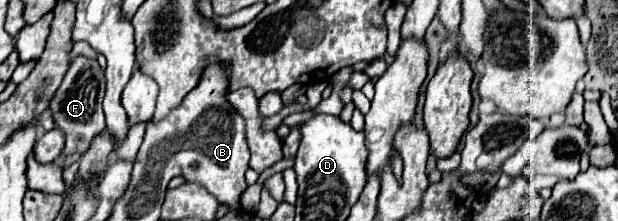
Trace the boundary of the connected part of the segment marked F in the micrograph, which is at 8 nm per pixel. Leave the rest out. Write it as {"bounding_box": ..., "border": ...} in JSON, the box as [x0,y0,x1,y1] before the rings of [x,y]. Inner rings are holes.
{"bounding_box":[51,57,105,155],"border":[[[75,57],[59,91],[55,93],[55,97],[51,101],[51,113],[53,113],[55,125],[67,137],[63,155],[85,153],[91,145],[93,135],[99,135],[101,131],[105,131],[105,115],[103,115],[103,107],[101,107],[103,97],[105,97],[105,75],[103,75],[103,69],[99,67],[99,63],[93,59]]]}

